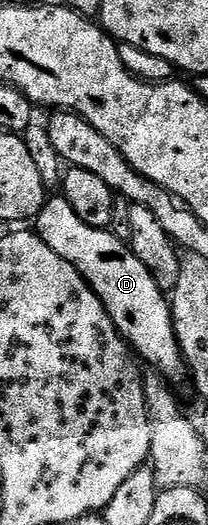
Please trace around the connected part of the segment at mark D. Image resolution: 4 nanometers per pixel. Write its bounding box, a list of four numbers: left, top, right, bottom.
[36,196,188,384]

